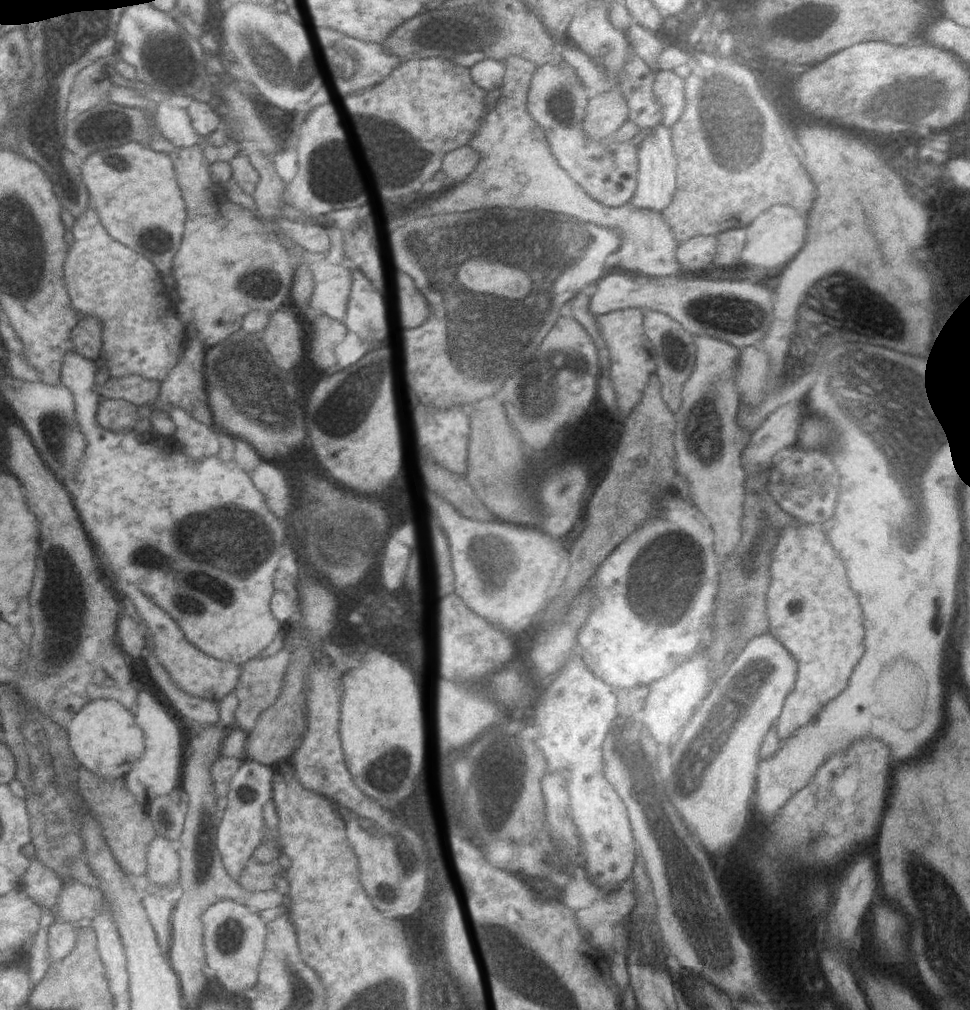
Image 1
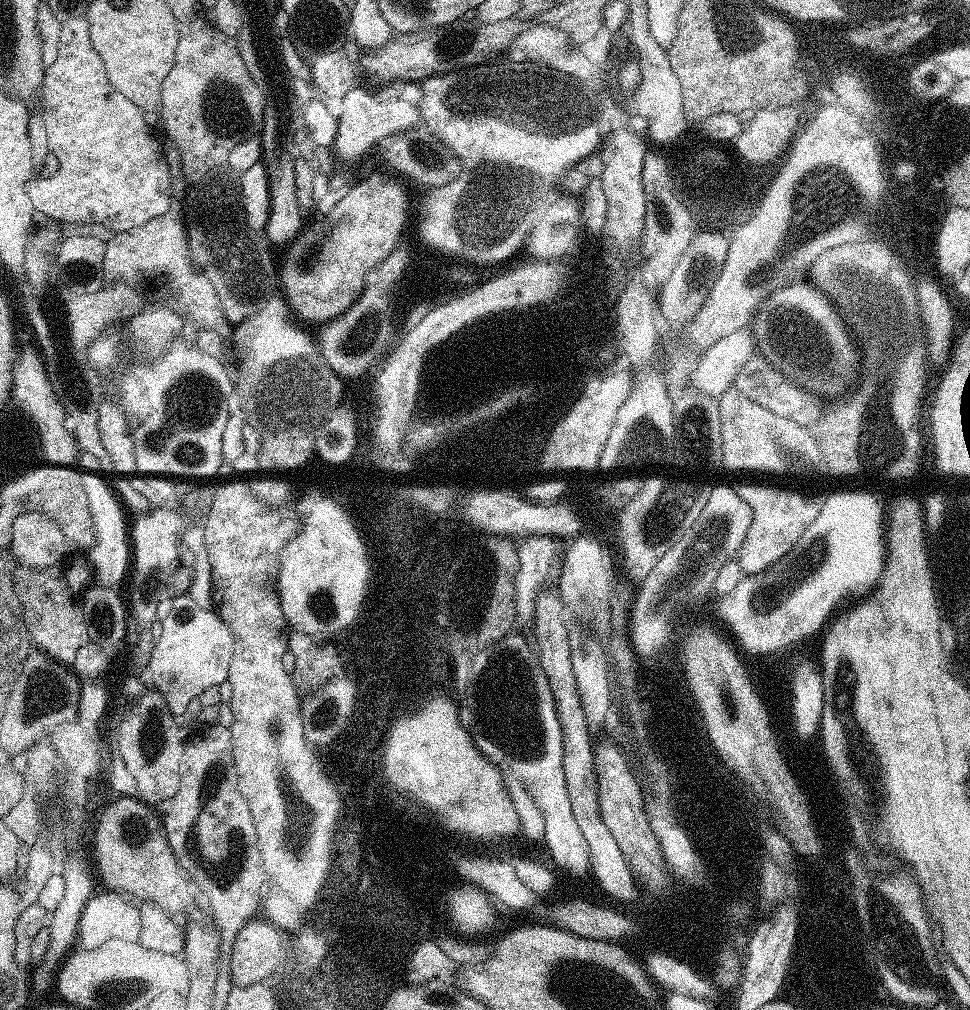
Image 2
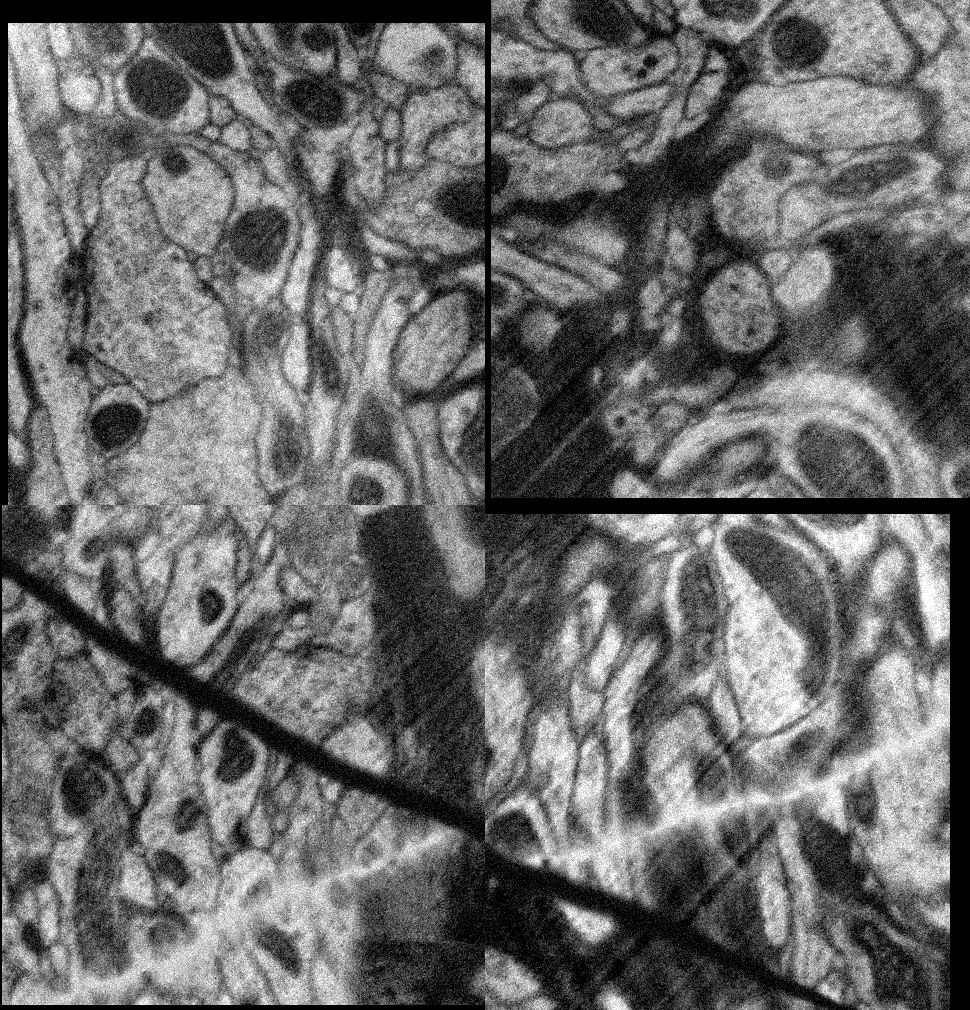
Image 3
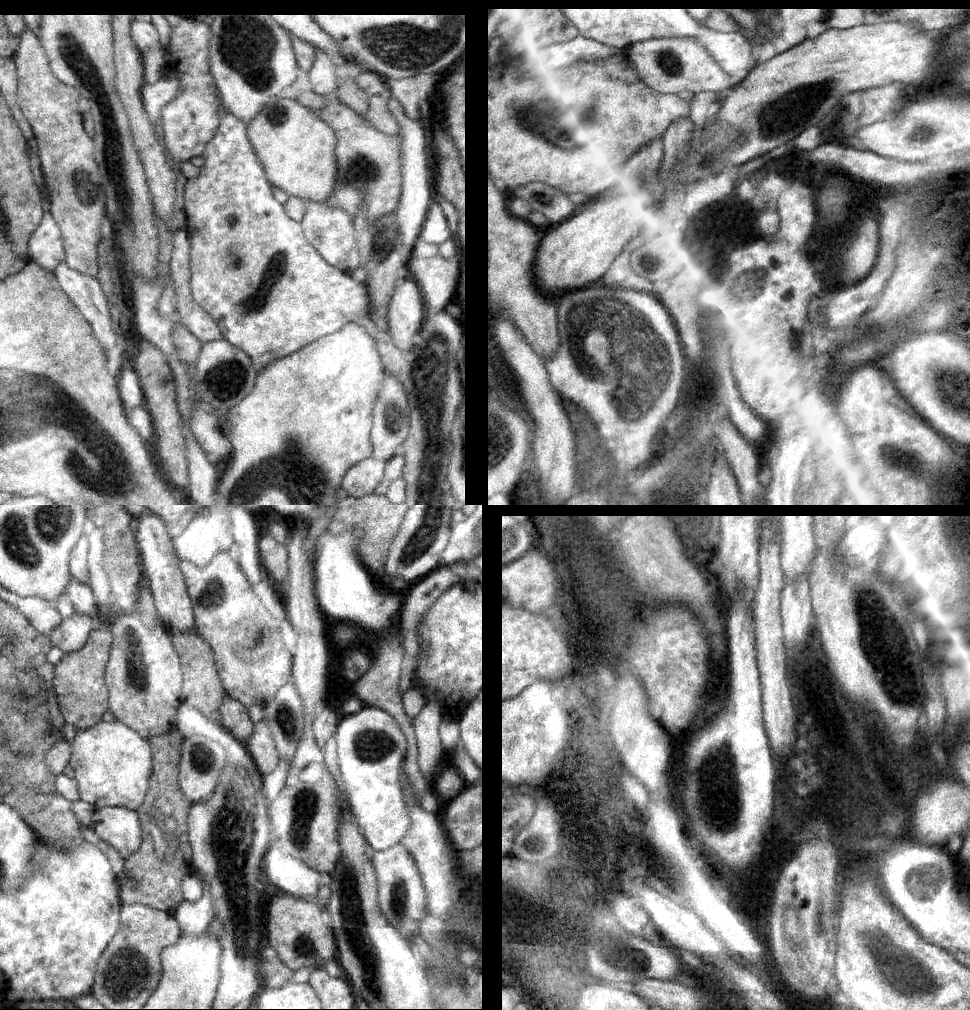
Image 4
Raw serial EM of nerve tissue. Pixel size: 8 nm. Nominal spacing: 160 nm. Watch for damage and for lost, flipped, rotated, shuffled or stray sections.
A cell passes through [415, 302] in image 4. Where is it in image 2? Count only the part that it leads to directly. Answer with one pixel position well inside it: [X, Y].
[256, 189]

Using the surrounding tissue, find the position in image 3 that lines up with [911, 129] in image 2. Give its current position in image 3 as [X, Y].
[947, 259]

